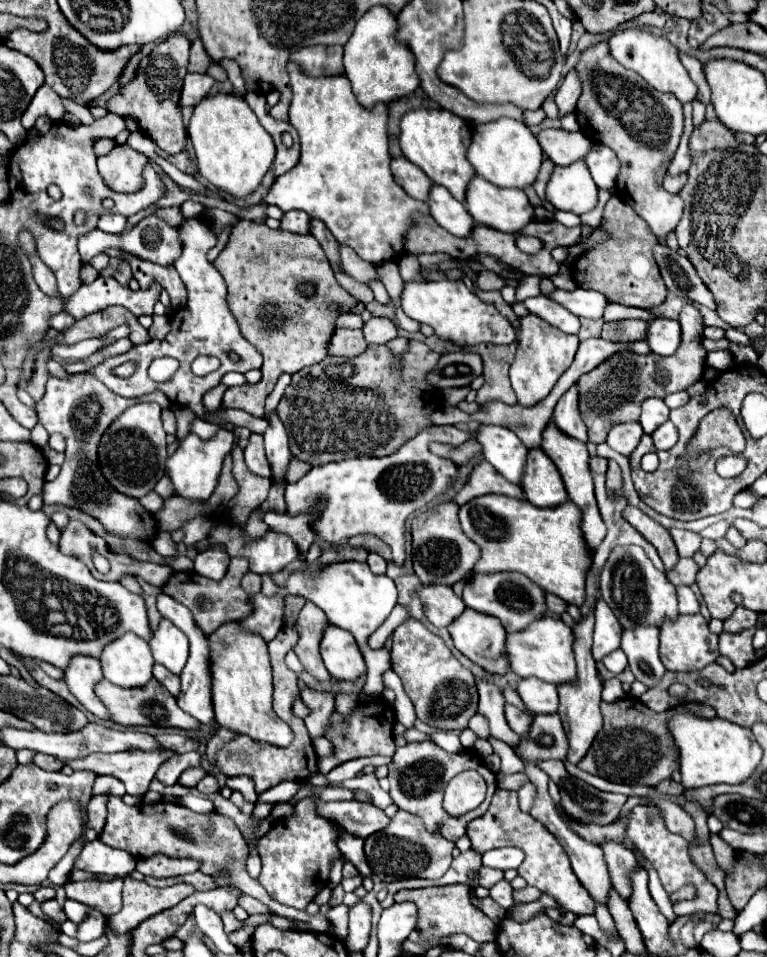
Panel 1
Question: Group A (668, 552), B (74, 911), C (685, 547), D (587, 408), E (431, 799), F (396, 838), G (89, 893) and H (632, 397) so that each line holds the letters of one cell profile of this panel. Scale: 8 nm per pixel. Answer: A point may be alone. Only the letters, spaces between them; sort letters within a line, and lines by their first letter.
A
B
C
D H
E
F
G

